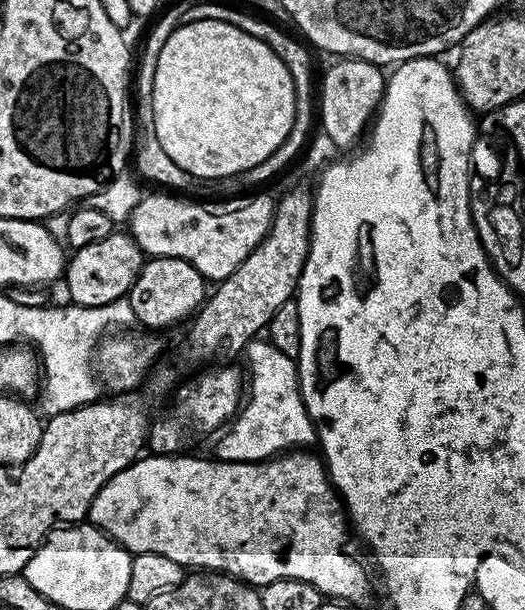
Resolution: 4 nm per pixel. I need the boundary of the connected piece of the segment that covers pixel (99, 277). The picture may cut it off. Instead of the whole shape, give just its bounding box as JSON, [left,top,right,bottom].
[65,230,145,307]

